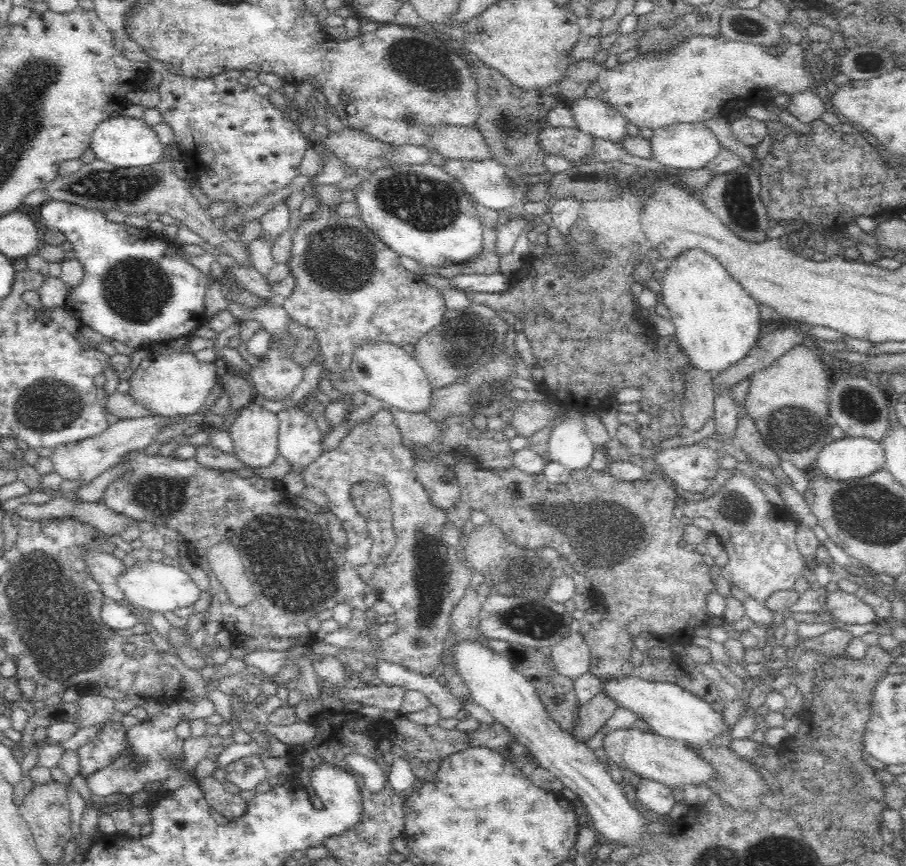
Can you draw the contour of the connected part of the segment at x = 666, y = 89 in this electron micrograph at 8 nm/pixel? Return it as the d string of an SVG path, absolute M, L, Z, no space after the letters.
M691 36L687 42L684 42L682 46L676 47L670 55L656 55L652 58L652 55L647 57L640 57L640 55L634 57L631 61L625 63L618 63L613 69L603 68L596 78L598 86L604 90L606 94L606 102L611 104L625 119L629 120L630 123L637 126L640 130L642 128L660 128L662 126L676 124L676 123L697 123L705 122L709 119L713 119L718 116L733 116L734 114L743 113L744 110L751 105L766 104L775 98L777 95L785 93L786 95L792 96L794 92L802 92L809 88L809 84L812 79L810 72L806 71L803 66L804 62L804 44L792 44L789 43L787 50L784 51L779 57L774 57L764 51L764 47L761 44L752 44L742 41L735 41L727 39L724 36L720 36L716 39L708 38L708 36Z

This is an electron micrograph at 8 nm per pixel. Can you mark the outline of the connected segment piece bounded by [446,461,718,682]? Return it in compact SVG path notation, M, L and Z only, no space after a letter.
M458 462L446 465L452 469L461 489L461 500L471 509L485 512L488 522L498 527L508 542L516 544L520 550L538 551L540 548L554 548L559 557L566 558L575 568L592 582L593 593L590 605L602 613L600 622L594 622L583 639L590 651L590 674L600 681L610 677L632 674L632 638L642 632L649 632L653 638L660 636L668 644L690 642L695 636L694 629L705 624L710 615L706 611L708 592L717 589L709 581L709 564L702 563L702 556L682 540L682 523L674 517L672 509L677 494L664 480L662 472L643 473L640 482L629 484L612 476L607 469L597 471L591 467L582 471L572 471L569 480L561 485L549 483L543 473L528 474L512 466L504 469L480 469L476 464Z

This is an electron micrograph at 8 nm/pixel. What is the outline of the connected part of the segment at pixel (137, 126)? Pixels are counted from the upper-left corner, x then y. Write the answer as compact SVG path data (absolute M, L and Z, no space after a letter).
M127 117L104 119L96 125L92 132L90 148L96 159L108 163L111 168L132 168L151 165L162 156L162 150L166 147L156 135L152 126L145 122L144 118Z

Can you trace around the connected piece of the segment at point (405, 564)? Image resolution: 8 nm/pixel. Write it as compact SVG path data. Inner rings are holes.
M383 406L367 423L353 426L336 448L324 450L302 470L304 485L322 490L331 511L342 522L348 539L344 556L354 566L369 561L368 550L372 541L368 537L366 519L352 507L352 486L371 481L386 488L391 497L392 532L396 535L396 542L384 560L376 564L371 586L380 599L393 606L395 632L381 640L375 648L355 652L356 660L368 664L372 674L378 672L380 663L386 662L398 664L416 674L432 675L440 664L444 638L449 632L450 614L464 596L473 572L458 561L454 547L448 547L440 539L440 528L447 523L447 514L434 507L418 482L415 461L403 443L399 428L392 422L390 411Z

